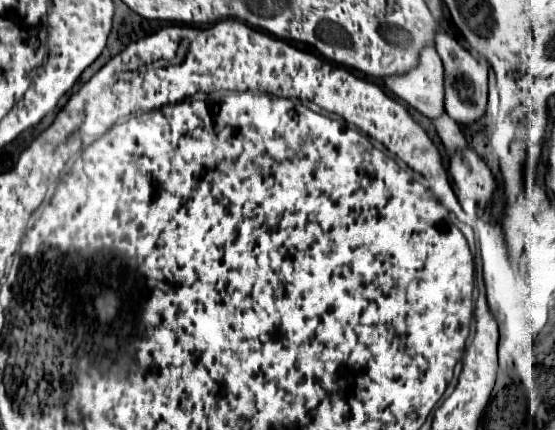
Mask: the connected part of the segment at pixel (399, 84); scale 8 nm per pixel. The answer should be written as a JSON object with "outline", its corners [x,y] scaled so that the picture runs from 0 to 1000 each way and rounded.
{"outline":[[[766,112],[755,153],[733,172],[694,181],[694,200],[777,279],[802,265],[798,242],[798,144],[780,112]]]}

